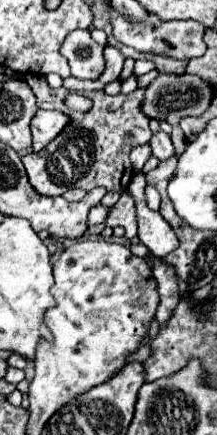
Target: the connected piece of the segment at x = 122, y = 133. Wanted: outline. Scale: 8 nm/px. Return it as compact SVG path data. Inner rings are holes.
M138 88L130 94L118 94L118 96L108 96L106 92L102 90L96 90L96 92L84 92L84 96L88 96L92 100L92 108L88 112L76 112L76 110L70 110L68 114L72 114L72 122L70 126L58 136L54 138L42 152L32 152L32 154L26 154L22 158L22 164L26 168L26 174L28 174L28 180L32 184L32 188L42 194L42 196L62 196L66 190L70 188L84 188L84 190L92 190L96 186L104 186L108 190L118 190L122 196L118 200L118 206L112 206L112 212L110 216L106 218L106 226L110 228L116 228L116 226L122 226L126 230L126 238L132 240L136 236L136 208L134 208L134 200L132 196L128 194L128 184L132 180L132 164L130 164L130 150L138 144L148 144L150 138L152 138L152 132L150 132L150 126L148 126L148 118L142 114L140 110L140 104L142 104L142 98L144 98L144 90ZM126 136L132 136L132 140L126 140Z

